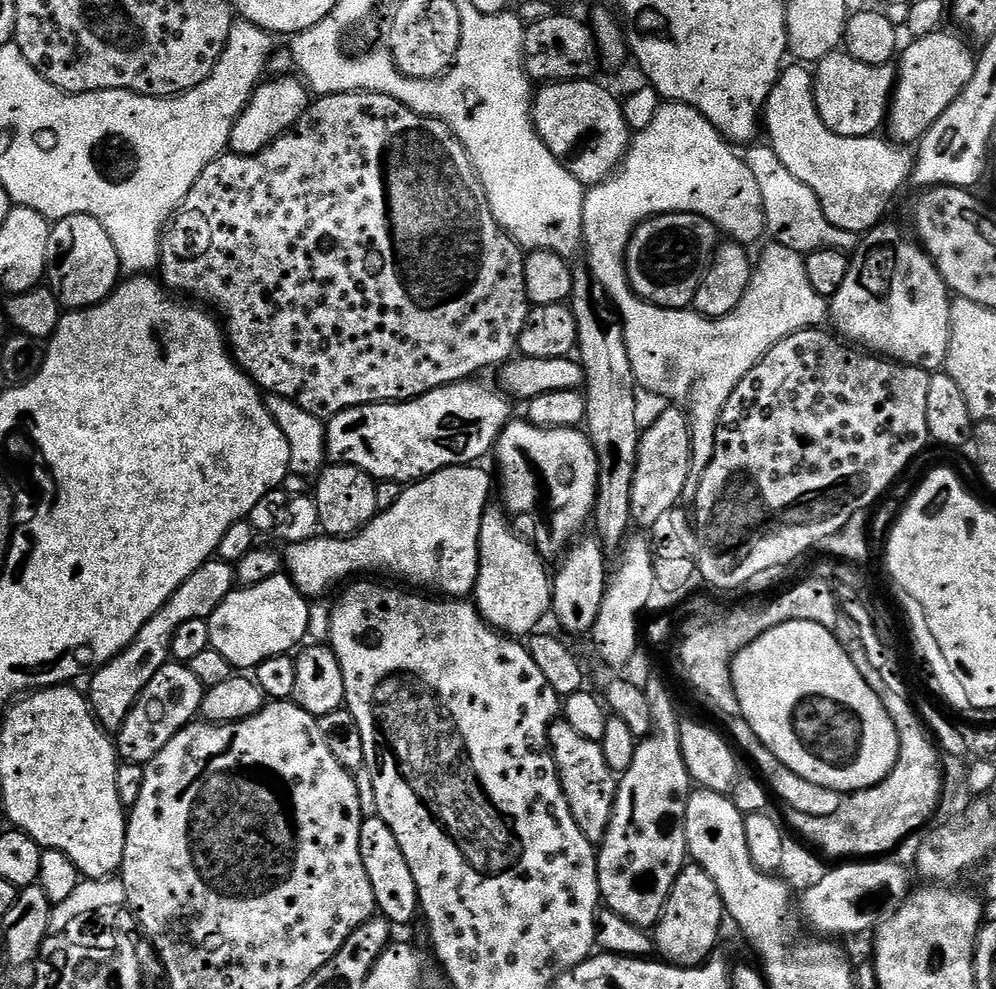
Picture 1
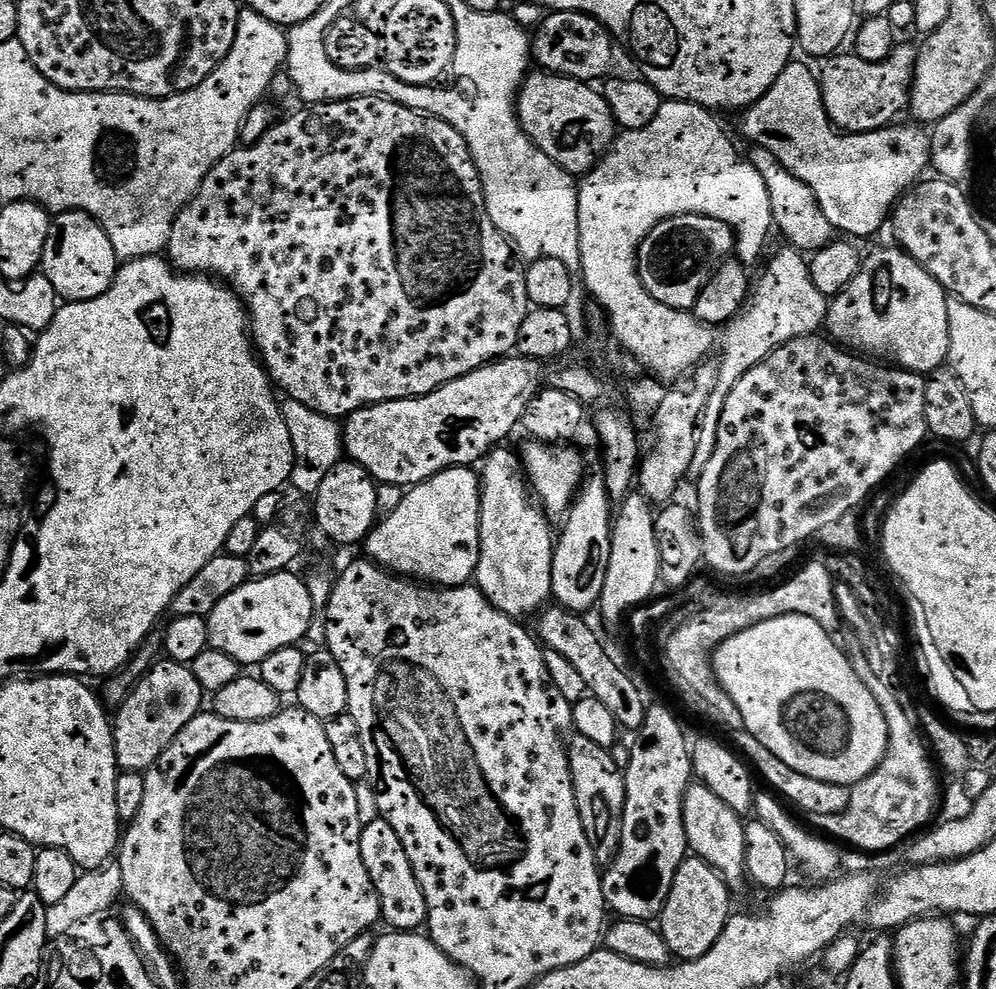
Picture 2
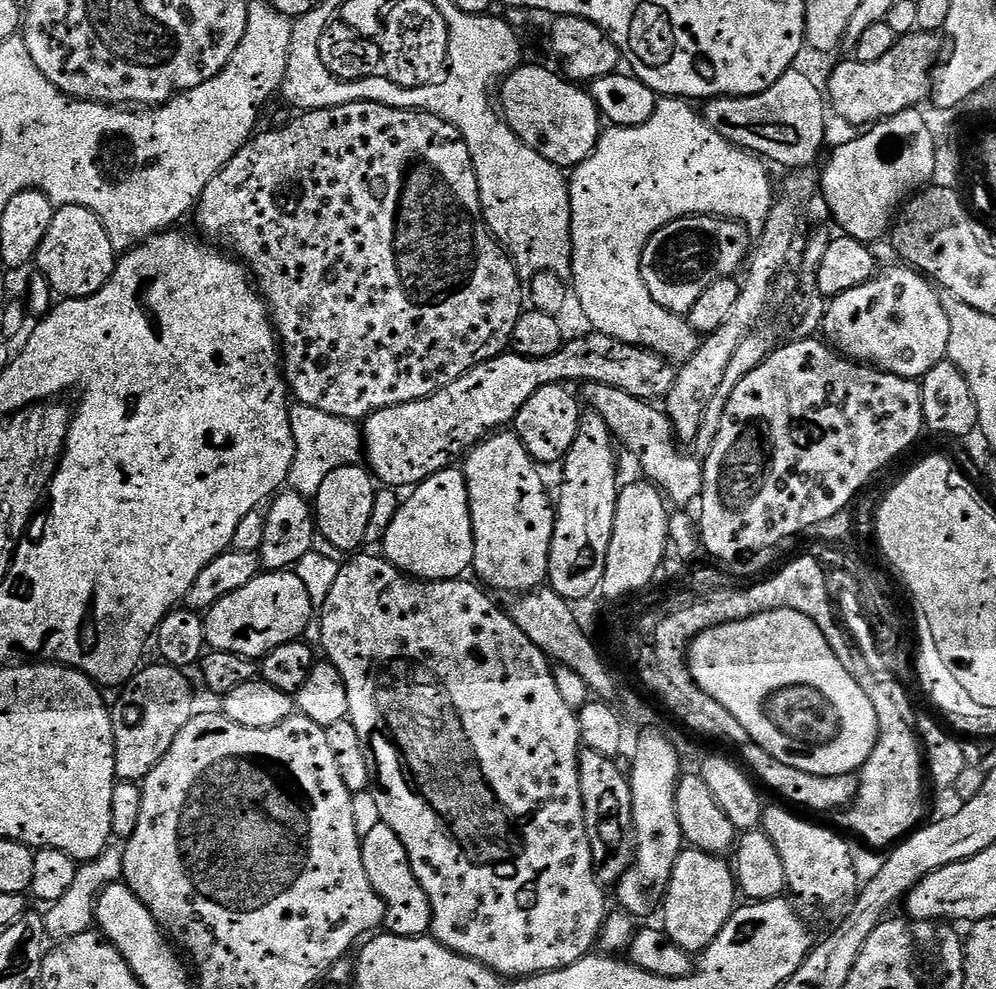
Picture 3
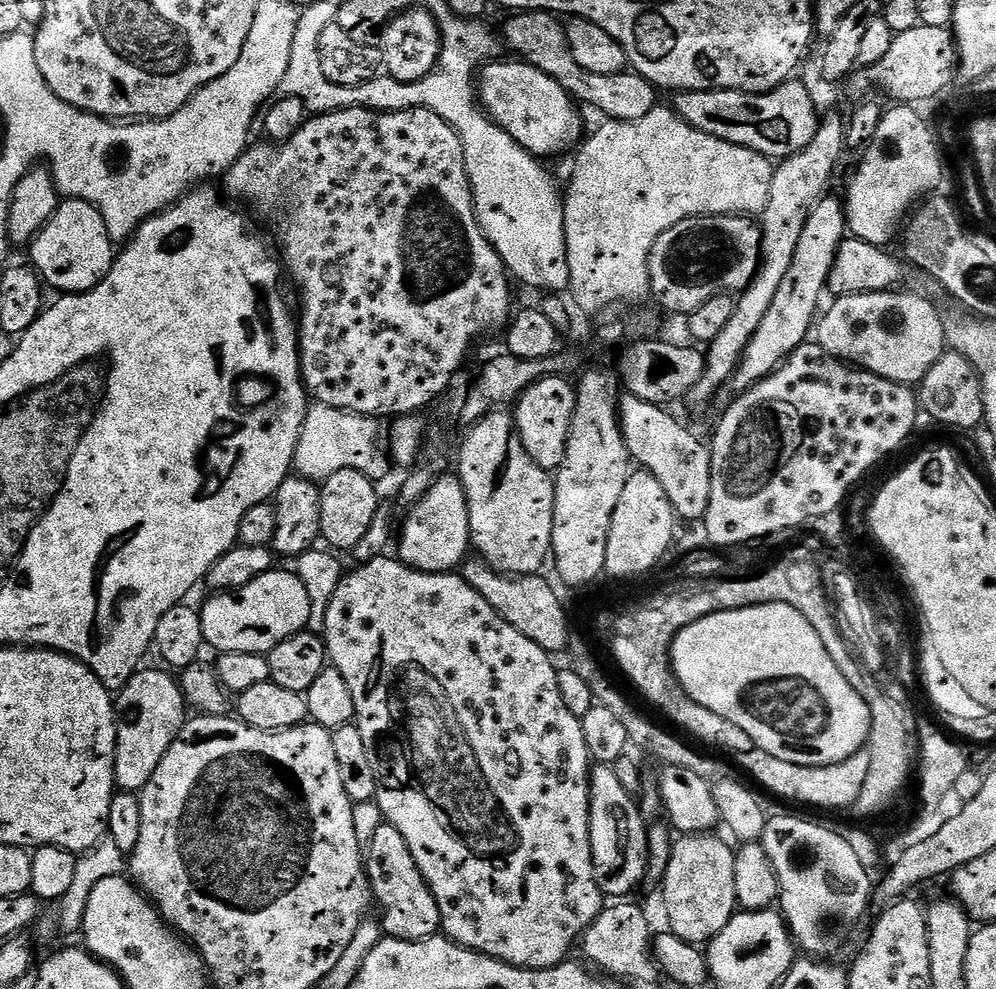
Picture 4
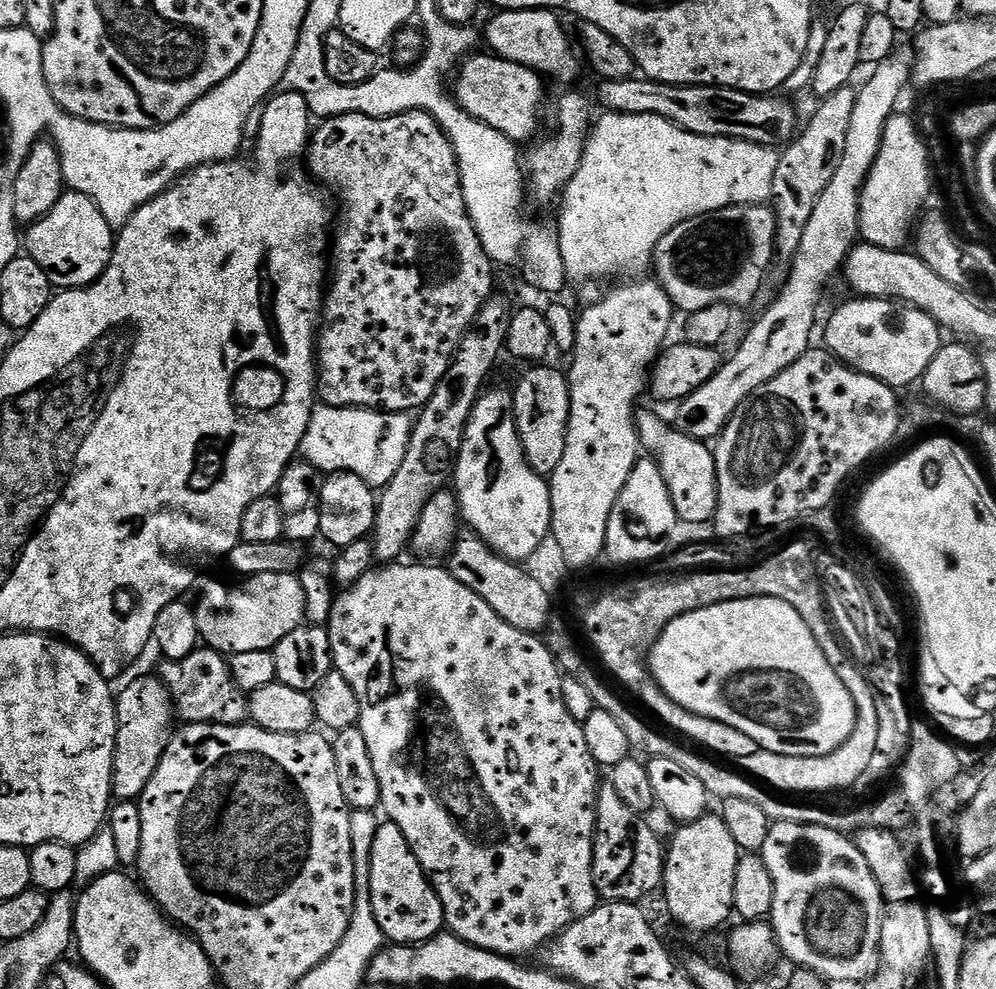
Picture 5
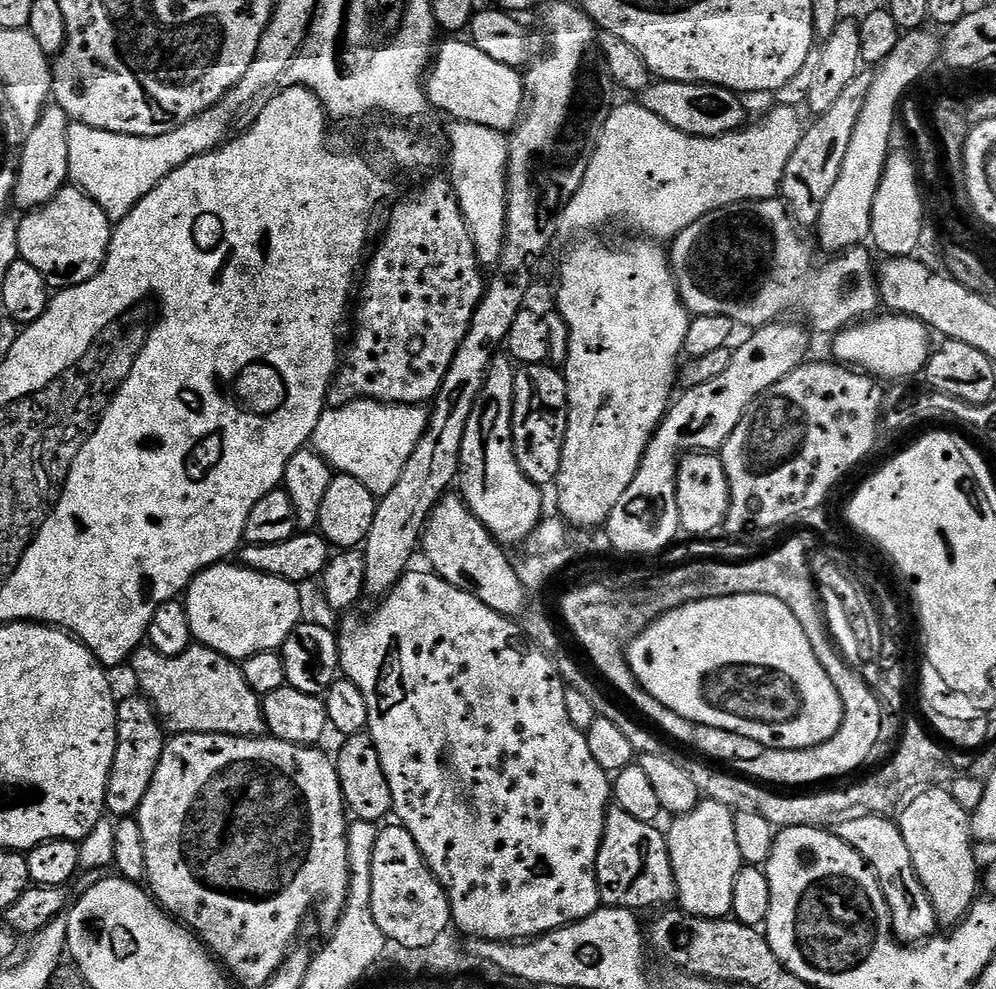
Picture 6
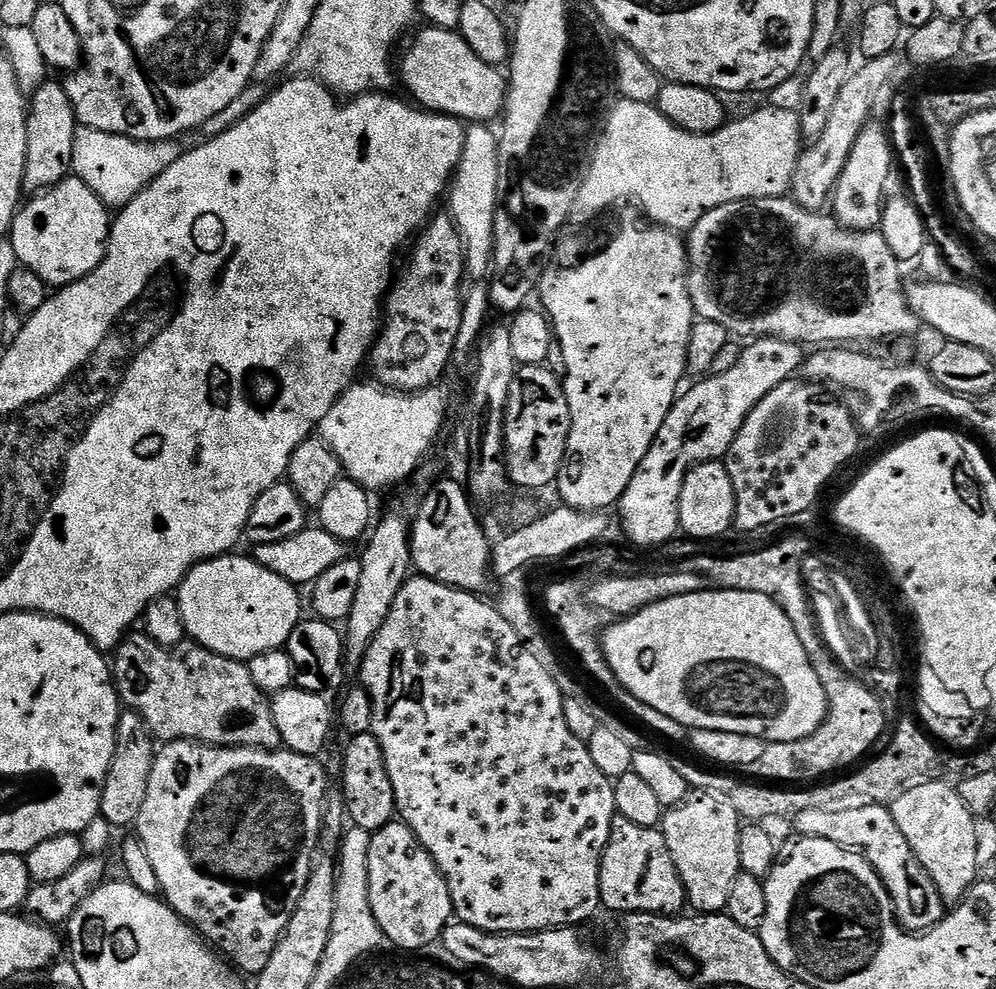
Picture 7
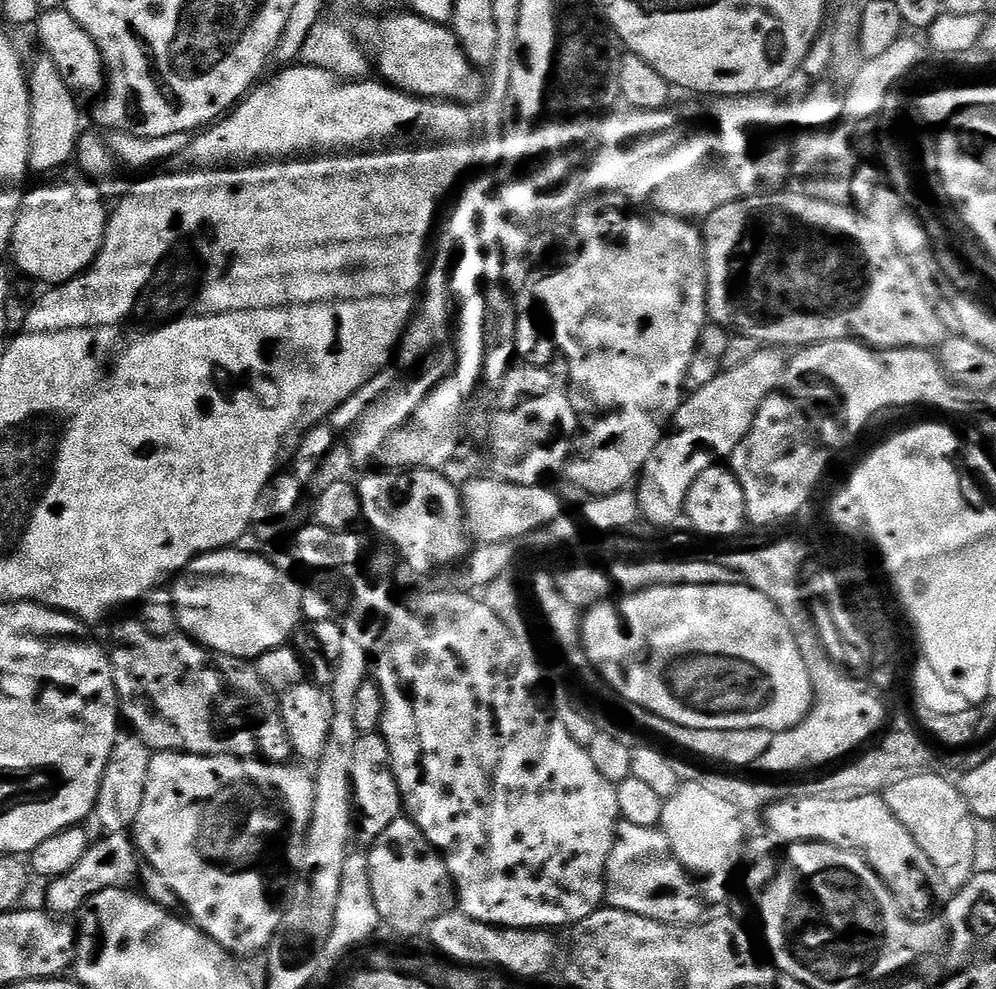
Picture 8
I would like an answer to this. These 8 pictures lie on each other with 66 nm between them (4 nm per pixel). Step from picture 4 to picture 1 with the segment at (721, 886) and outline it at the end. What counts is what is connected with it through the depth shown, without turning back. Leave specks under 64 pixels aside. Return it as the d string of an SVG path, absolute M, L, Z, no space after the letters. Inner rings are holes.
M685 863L664 903L660 921L654 925L655 951L661 952L659 955L667 963L676 964L679 968L697 967L715 953L712 951L720 940L720 927L724 920L726 924L724 903L718 894L718 886L714 886L714 878L710 878L699 864Z

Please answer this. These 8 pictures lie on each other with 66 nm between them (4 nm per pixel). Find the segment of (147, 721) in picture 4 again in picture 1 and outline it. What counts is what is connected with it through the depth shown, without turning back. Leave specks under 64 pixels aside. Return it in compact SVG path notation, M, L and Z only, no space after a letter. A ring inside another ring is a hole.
M187 663L164 664L162 670L158 670L150 682L146 682L130 714L126 714L126 722L122 722L119 732L115 733L114 743L119 759L129 764L149 764L158 750L162 750L162 746L174 738L174 734L197 719L205 691L204 684L194 678Z

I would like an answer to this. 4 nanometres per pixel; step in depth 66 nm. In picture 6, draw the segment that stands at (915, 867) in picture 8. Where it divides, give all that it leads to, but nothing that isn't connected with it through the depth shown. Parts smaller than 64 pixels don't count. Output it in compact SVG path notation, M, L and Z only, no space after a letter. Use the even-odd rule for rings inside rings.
M863 816L850 818L850 822L842 822L834 831L838 839L849 844L858 854L862 854L862 858L876 875L876 881L884 891L884 897L892 915L892 933L896 939L901 942L923 942L937 935L938 925L934 906L930 906L930 898L918 878L918 870L914 870L914 862L910 862L910 850L906 850L906 838L902 838L899 823L887 816Z

